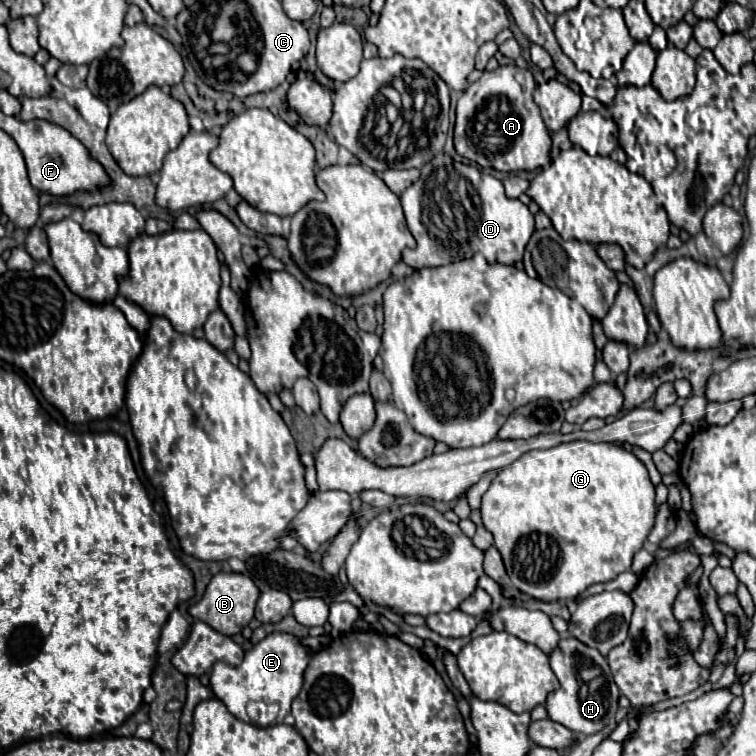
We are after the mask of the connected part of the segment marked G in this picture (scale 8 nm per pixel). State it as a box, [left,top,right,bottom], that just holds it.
[482,441,656,601]

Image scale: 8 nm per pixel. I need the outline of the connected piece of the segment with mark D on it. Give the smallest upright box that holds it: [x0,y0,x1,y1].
[400,153,534,269]

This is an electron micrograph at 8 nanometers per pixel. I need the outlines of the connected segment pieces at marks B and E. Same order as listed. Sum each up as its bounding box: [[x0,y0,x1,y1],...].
[[188,573,258,637],[210,633,312,723]]

